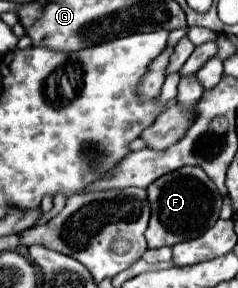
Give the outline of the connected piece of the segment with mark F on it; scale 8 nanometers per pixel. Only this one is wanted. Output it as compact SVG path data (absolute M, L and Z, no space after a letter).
M182 166L148 186L148 202L152 206L152 218L146 230L146 240L150 248L160 248L196 238L206 226L214 226L220 214L222 196L204 170L198 166Z

